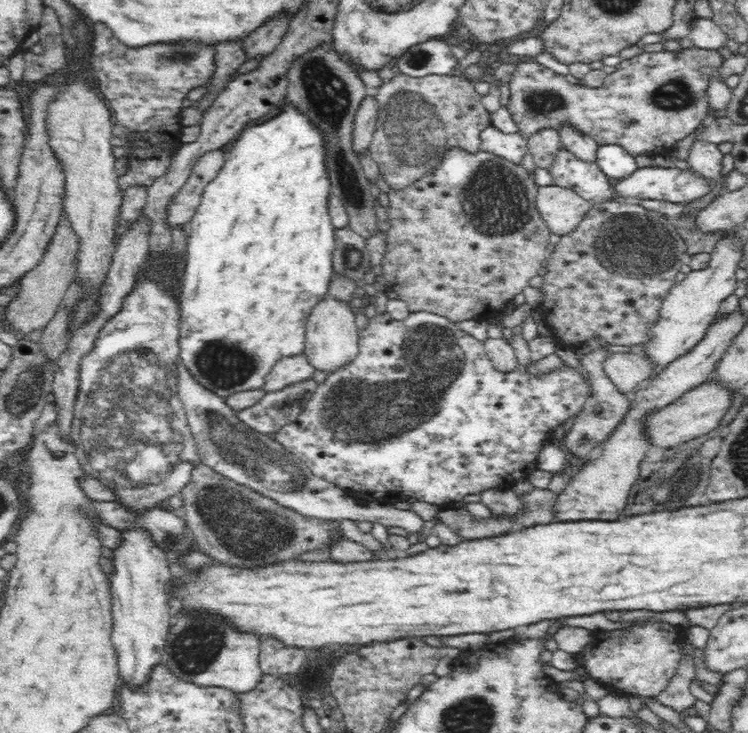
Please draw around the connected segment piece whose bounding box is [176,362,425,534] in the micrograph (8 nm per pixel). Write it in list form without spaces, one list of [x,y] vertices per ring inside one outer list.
[[[178,362],[178,396],[186,407],[187,424],[190,427],[191,435],[198,444],[198,454],[201,464],[208,466],[218,472],[226,479],[234,483],[246,486],[260,495],[274,500],[280,507],[291,509],[304,518],[318,518],[328,521],[358,520],[358,522],[378,522],[384,527],[403,528],[412,534],[420,534],[425,528],[424,520],[413,511],[399,510],[392,505],[380,505],[372,502],[368,506],[357,505],[352,497],[346,496],[341,489],[326,480],[314,477],[311,470],[306,467],[294,454],[286,451],[282,445],[269,436],[257,434],[252,428],[244,426],[236,418],[236,411],[225,403],[224,398],[217,397],[213,392],[204,388],[183,366]]]

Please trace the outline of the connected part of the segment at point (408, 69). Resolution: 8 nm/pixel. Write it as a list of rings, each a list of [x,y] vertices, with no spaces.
[[[428,40],[410,48],[400,59],[394,60],[401,74],[424,78],[424,76],[448,75],[456,66],[457,59],[450,51],[451,46],[440,40]]]

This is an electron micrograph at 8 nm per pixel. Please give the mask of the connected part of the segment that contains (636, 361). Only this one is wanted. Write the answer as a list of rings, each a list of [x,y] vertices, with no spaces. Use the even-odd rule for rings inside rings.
[[[611,352],[604,361],[604,371],[624,394],[631,395],[634,388],[648,382],[652,376],[651,362],[642,354]]]

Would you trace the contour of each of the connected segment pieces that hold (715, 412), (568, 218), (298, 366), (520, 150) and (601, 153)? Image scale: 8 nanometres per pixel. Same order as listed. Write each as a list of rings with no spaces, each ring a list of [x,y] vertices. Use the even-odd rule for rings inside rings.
[[[709,379],[698,387],[686,392],[673,403],[663,407],[656,407],[643,418],[641,434],[651,446],[658,446],[664,450],[680,447],[684,442],[690,442],[698,436],[708,436],[714,428],[720,429],[720,421],[731,406],[732,392],[721,384],[715,384]]]
[[[556,185],[538,186],[535,205],[549,230],[560,237],[571,233],[592,208],[577,192]]]
[[[306,353],[282,357],[272,367],[264,382],[264,390],[277,391],[298,381],[312,377],[316,367],[310,363]]]
[[[488,126],[479,134],[480,151],[488,151],[502,158],[521,164],[522,158],[529,153],[528,142],[522,135],[504,134],[495,127]]]
[[[617,144],[599,145],[594,161],[604,175],[616,180],[628,178],[638,168],[634,156]]]

